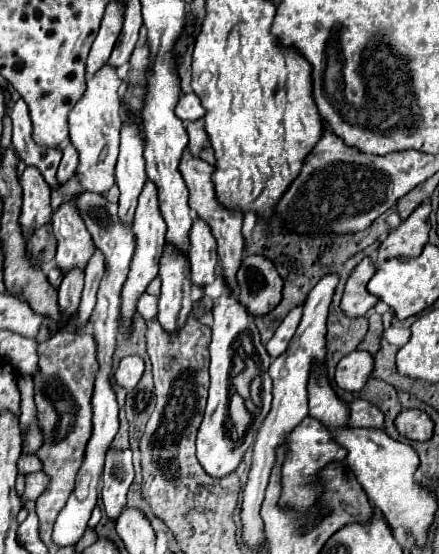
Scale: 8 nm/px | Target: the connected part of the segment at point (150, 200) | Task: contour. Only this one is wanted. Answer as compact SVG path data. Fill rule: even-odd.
M145 183L141 195L139 195L139 205L135 211L135 219L133 219L133 231L135 231L135 257L131 261L131 271L127 275L127 281L123 285L123 293L121 293L121 315L125 325L129 325L133 313L135 313L135 303L139 299L139 295L147 289L147 285L157 277L157 265L159 265L159 257L165 245L165 219L161 219L161 211L157 211L157 187L153 187L153 183Z

